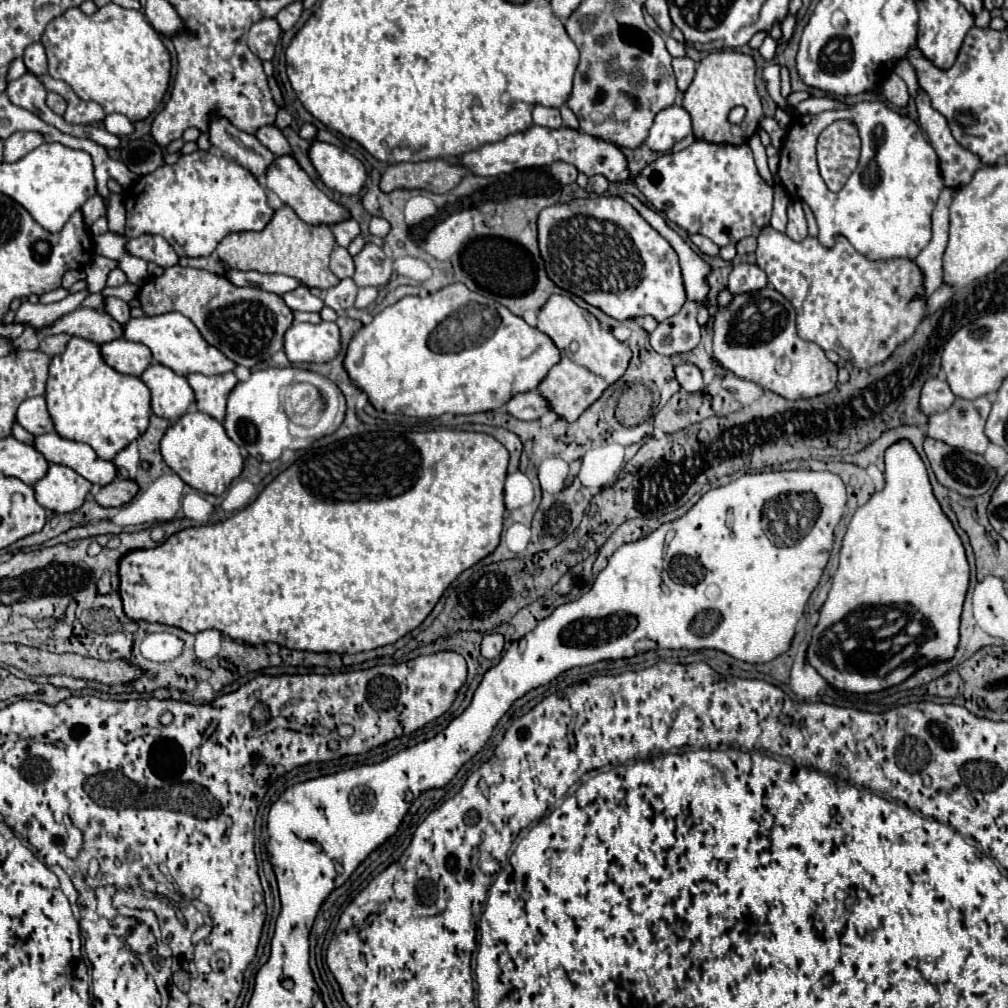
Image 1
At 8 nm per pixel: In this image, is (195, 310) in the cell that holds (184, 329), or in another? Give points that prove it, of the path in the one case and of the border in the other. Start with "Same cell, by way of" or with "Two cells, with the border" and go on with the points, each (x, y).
Two cells, with the border (146, 316), (172, 312), (182, 313), (197, 326), (201, 335), (213, 347), (217, 347), (219, 351), (222, 351), (236, 364)

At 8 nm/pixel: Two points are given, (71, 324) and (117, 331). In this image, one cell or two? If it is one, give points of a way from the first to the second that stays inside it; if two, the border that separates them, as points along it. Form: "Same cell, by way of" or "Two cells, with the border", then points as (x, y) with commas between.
Same cell, by way of (90, 318), (113, 335)

